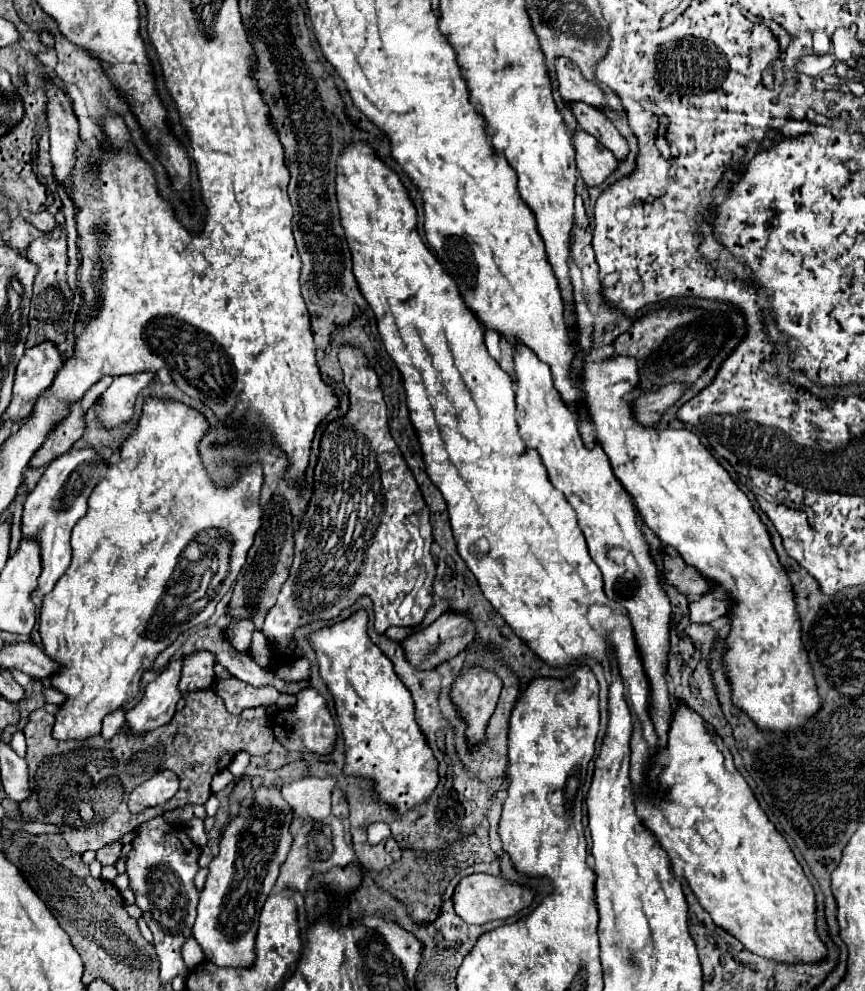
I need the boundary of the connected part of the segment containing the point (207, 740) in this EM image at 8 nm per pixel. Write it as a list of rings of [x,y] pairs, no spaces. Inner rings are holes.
[[[210,688],[188,692],[186,706],[178,710],[168,724],[142,736],[128,738],[126,726],[124,726],[120,734],[112,738],[110,742],[106,742],[102,736],[88,738],[84,742],[56,742],[52,738],[52,726],[54,726],[54,716],[48,714],[44,708],[40,708],[30,714],[28,724],[24,728],[24,736],[28,744],[26,762],[28,762],[28,772],[30,772],[30,796],[24,802],[20,802],[20,814],[26,822],[46,822],[46,824],[56,826],[74,854],[84,854],[86,850],[96,852],[120,840],[120,836],[132,832],[136,826],[140,826],[140,822],[146,822],[148,818],[154,818],[166,810],[174,810],[184,804],[206,804],[214,774],[218,774],[230,764],[232,754],[244,750],[254,756],[264,756],[266,752],[270,752],[272,742],[274,742],[272,724],[266,718],[244,720],[242,716],[230,714],[224,706],[224,700]],[[158,768],[172,770],[180,780],[180,790],[174,794],[170,802],[166,802],[160,808],[152,808],[144,814],[130,814],[126,806],[130,792],[138,784],[146,782],[152,776],[152,770],[158,770]]]

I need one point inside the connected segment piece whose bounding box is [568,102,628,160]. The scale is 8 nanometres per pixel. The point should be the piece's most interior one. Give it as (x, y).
(589, 118)

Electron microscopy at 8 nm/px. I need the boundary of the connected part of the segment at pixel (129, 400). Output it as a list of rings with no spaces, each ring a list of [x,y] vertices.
[[[126,374],[116,376],[112,384],[98,396],[98,422],[106,430],[118,430],[134,416],[134,402],[138,394],[154,382],[154,374]]]

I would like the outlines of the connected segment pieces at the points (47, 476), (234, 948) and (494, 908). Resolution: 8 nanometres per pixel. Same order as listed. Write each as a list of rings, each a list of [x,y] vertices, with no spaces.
[[[68,450],[60,458],[56,458],[42,474],[36,488],[26,498],[26,508],[22,514],[22,538],[42,538],[42,572],[38,586],[32,598],[48,594],[60,576],[68,570],[72,560],[70,550],[70,532],[74,524],[86,514],[86,502],[92,494],[94,486],[100,480],[102,470],[106,468],[102,456],[96,450]]]
[[[260,786],[254,806],[234,818],[222,834],[220,852],[210,864],[206,886],[200,892],[198,918],[192,936],[200,944],[208,962],[216,966],[250,966],[258,930],[258,916],[278,878],[280,864],[286,860],[292,834],[288,830],[294,816],[292,808],[274,786]]]
[[[470,874],[462,878],[454,890],[452,902],[456,914],[466,924],[486,924],[492,920],[506,920],[518,914],[522,908],[528,908],[532,902],[532,892],[518,884],[508,884],[502,876],[488,876],[488,874]]]

